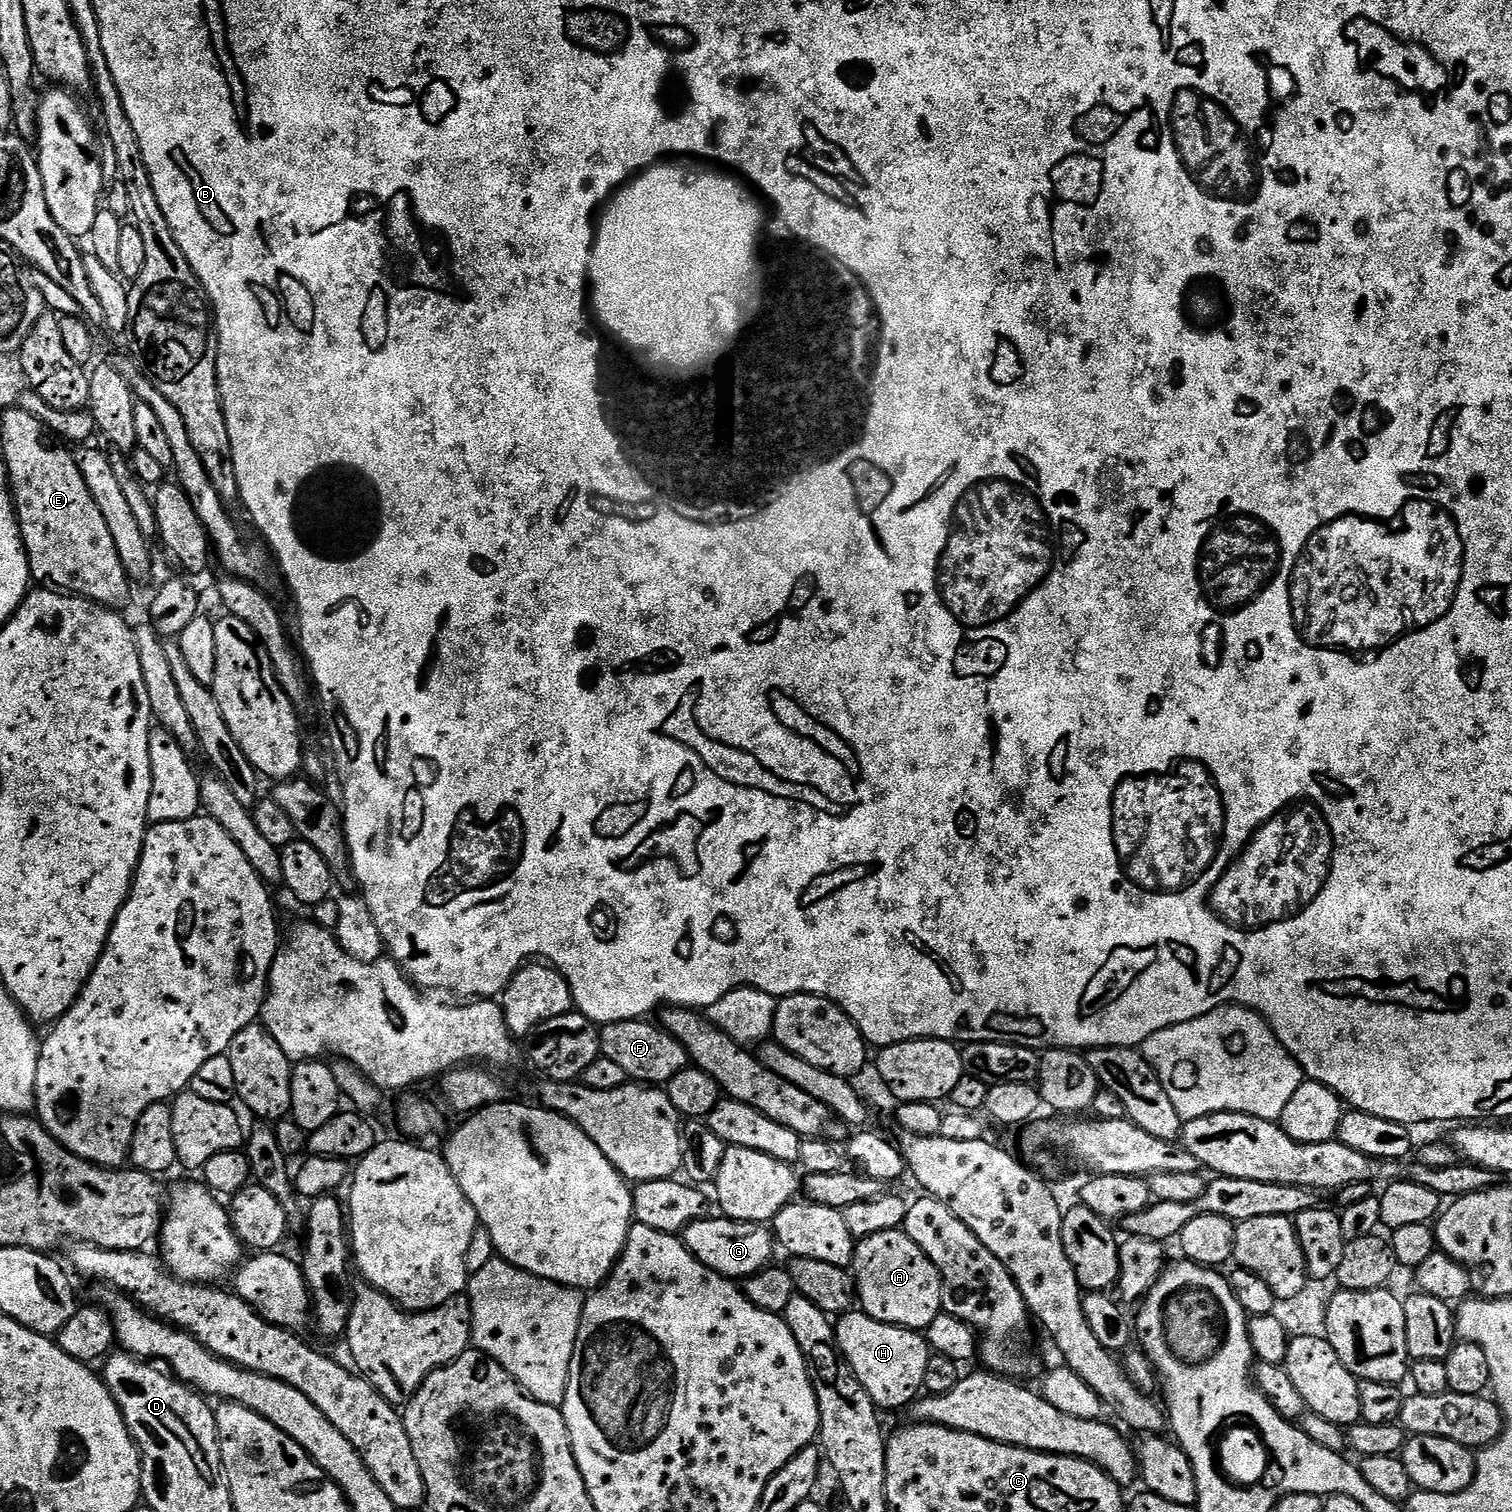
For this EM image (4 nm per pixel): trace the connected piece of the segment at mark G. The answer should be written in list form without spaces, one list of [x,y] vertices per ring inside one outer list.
[[[727,1218],[708,1219],[696,1220],[682,1233],[684,1245],[694,1254],[694,1258],[698,1258],[698,1262],[733,1282],[743,1281],[773,1263],[772,1255],[778,1252],[778,1245],[771,1227]]]

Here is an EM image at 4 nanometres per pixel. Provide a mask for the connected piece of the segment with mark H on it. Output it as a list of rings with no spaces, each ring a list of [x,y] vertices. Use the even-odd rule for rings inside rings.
[[[863,1310],[843,1313],[835,1325],[840,1352],[848,1359],[858,1382],[862,1382],[877,1409],[907,1409],[924,1392],[930,1349],[927,1339],[919,1331],[878,1322]]]

